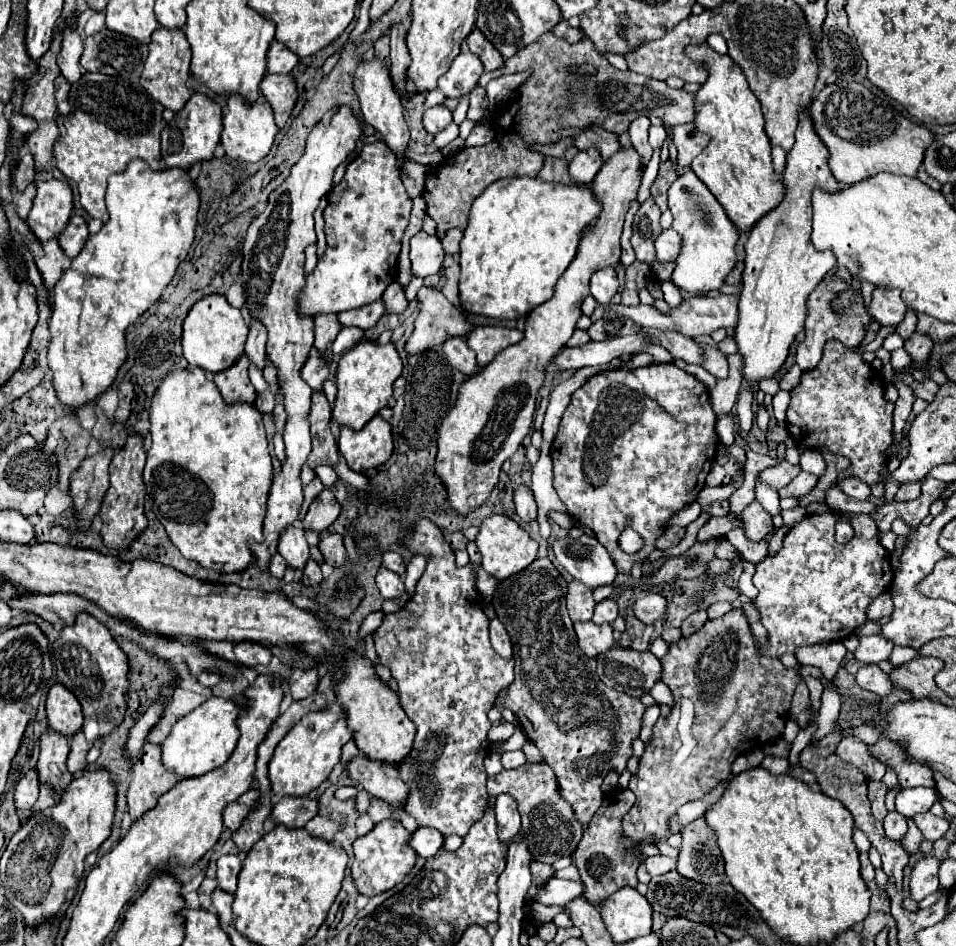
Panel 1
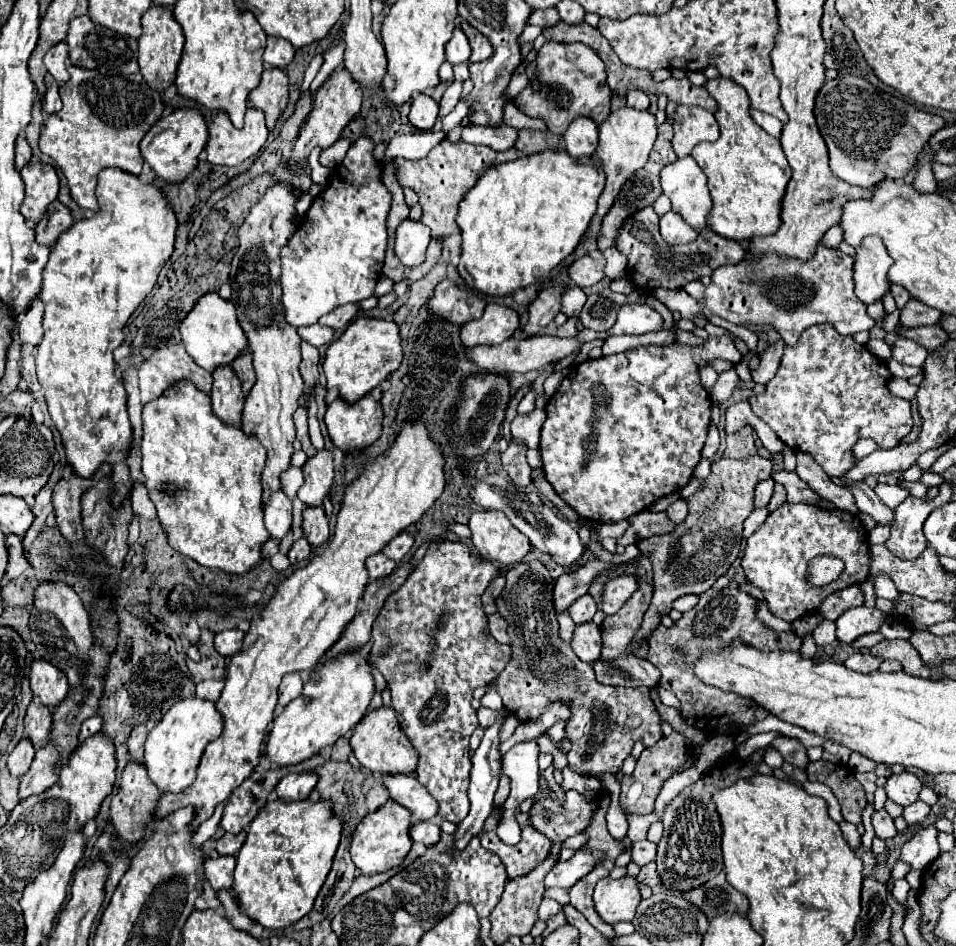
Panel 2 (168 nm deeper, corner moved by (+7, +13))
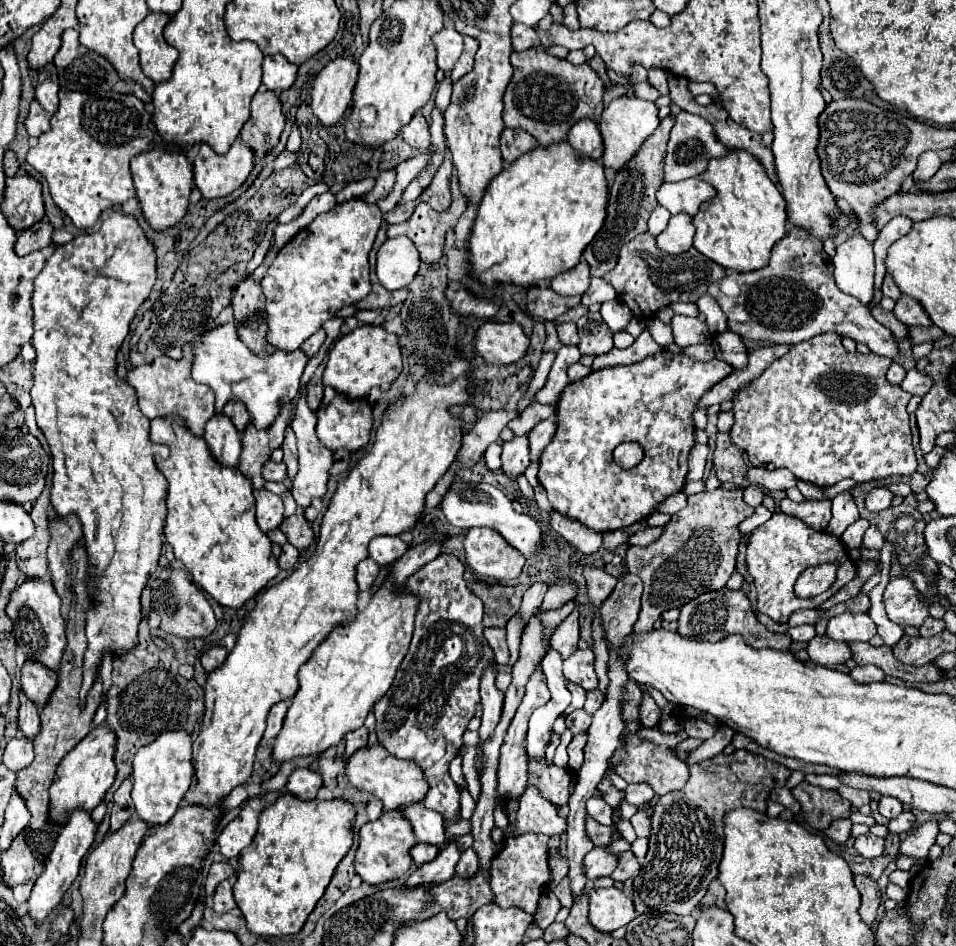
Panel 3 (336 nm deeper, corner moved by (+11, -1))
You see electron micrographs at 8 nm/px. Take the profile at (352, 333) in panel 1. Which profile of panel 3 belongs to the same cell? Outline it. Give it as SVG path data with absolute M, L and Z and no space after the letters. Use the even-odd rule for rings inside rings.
M234 323L218 325L214 329L204 331L202 337L192 343L192 357L194 357L194 363L192 363L192 379L196 383L208 385L216 393L216 403L218 403L218 399L222 399L222 405L226 403L226 399L240 399L240 401L244 401L246 407L248 407L250 419L256 423L258 429L270 427L270 423L278 415L280 405L286 403L286 401L292 401L298 395L300 377L302 377L302 373L304 373L304 369L308 365L308 357L306 357L306 353L302 349L288 351L288 353L286 351L274 351L274 355L262 357L262 359L256 357L256 355L252 355L250 349L240 341Z

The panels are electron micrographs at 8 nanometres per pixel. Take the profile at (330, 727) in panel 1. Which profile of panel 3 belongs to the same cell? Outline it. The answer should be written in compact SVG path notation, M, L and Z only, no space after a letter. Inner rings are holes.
M388 579L374 593L370 605L356 615L352 623L336 627L336 631L314 651L300 667L300 689L290 699L288 715L282 731L274 739L272 761L282 765L296 757L322 755L328 747L336 747L348 731L364 725L366 715L382 697L408 653L418 597L402 595Z

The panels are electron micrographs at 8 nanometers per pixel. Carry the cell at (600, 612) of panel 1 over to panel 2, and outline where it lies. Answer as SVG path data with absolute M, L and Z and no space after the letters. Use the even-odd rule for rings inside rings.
M582 595L578 601L574 601L568 607L568 613L570 613L570 617L572 617L572 621L576 625L588 623L588 621L592 621L592 617L596 613L596 603L594 603L594 599L590 595Z

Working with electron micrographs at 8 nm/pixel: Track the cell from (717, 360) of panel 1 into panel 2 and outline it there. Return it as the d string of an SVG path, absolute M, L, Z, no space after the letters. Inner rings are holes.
M730 369L726 373L720 373L718 381L714 385L714 401L716 403L728 401L730 395L732 395L732 391L736 389L736 385L738 385L738 375L736 375L734 369Z

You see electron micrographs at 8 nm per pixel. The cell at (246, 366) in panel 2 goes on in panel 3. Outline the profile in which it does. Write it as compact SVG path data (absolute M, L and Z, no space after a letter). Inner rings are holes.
M228 401L226 405L224 405L224 413L232 419L232 423L236 425L236 429L238 431L244 431L244 427L248 425L248 421L250 421L250 415L248 415L248 409L246 409L246 405L240 401Z

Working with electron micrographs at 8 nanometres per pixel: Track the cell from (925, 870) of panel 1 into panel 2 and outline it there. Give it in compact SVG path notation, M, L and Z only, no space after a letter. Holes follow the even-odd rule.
M934 825L920 829L910 841L904 843L900 859L904 863L908 863L912 869L924 871L940 853L936 835L938 835L938 829Z

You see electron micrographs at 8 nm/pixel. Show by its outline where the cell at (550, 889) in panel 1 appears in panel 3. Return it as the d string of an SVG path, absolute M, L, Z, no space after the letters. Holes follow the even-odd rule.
M594 847L586 859L584 859L584 875L588 883L600 879L600 877L610 877L612 871L616 869L616 855L610 853L604 847Z

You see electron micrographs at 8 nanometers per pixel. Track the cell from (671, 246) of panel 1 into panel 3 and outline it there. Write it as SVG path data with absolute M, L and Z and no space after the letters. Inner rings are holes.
M674 215L668 227L656 237L656 245L668 255L680 255L692 247L694 225L690 215Z

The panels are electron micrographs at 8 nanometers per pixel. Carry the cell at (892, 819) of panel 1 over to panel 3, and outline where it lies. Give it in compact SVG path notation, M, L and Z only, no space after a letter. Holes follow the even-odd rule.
M872 833L868 835L860 835L856 837L854 841L854 847L856 851L862 855L862 857L880 857L884 853L884 839L882 837L876 837Z

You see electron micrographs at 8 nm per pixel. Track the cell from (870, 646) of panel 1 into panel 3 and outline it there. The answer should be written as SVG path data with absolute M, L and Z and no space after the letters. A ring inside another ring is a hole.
M842 613L828 621L828 637L832 641L870 641L874 635L876 623L870 619L868 613Z

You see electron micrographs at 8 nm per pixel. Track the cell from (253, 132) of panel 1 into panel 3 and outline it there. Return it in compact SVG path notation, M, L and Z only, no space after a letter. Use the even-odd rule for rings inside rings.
M236 139L224 155L218 155L208 143L202 143L194 159L194 183L206 199L224 197L246 181L252 167L254 151L242 139Z

